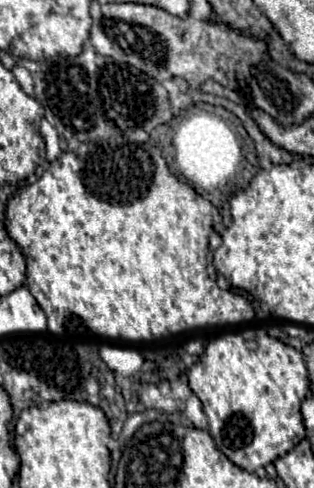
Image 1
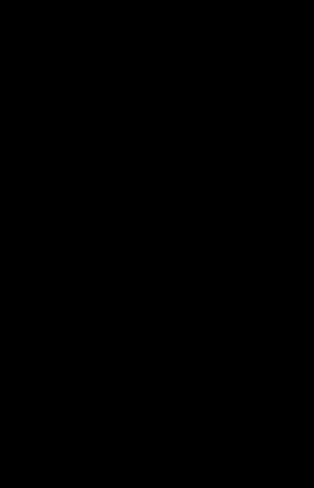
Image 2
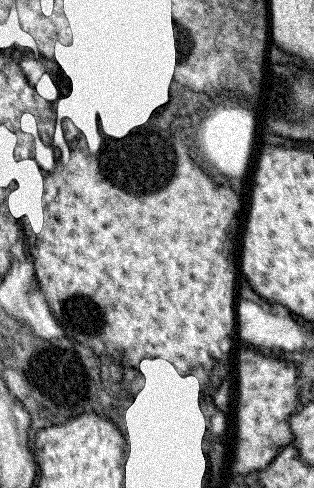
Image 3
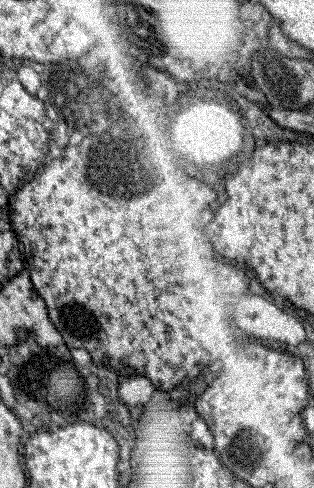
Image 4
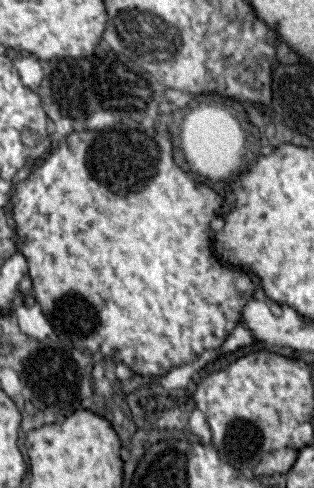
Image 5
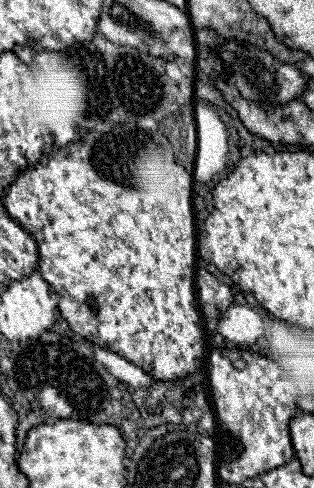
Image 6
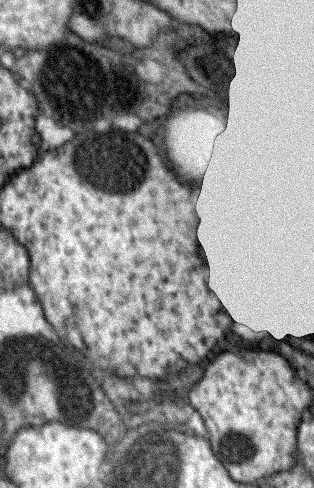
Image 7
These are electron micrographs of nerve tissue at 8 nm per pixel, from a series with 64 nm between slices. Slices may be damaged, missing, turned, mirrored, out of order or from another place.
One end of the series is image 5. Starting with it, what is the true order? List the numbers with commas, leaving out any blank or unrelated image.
5, 3, 4, 1, 6, 7

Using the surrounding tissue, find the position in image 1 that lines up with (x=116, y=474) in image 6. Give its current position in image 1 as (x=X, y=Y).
(x=98, y=459)

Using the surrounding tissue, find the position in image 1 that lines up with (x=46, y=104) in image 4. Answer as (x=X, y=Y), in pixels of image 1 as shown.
(x=43, y=104)

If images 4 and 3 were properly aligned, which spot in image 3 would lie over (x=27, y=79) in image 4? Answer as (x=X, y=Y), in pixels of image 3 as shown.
(x=29, y=71)

